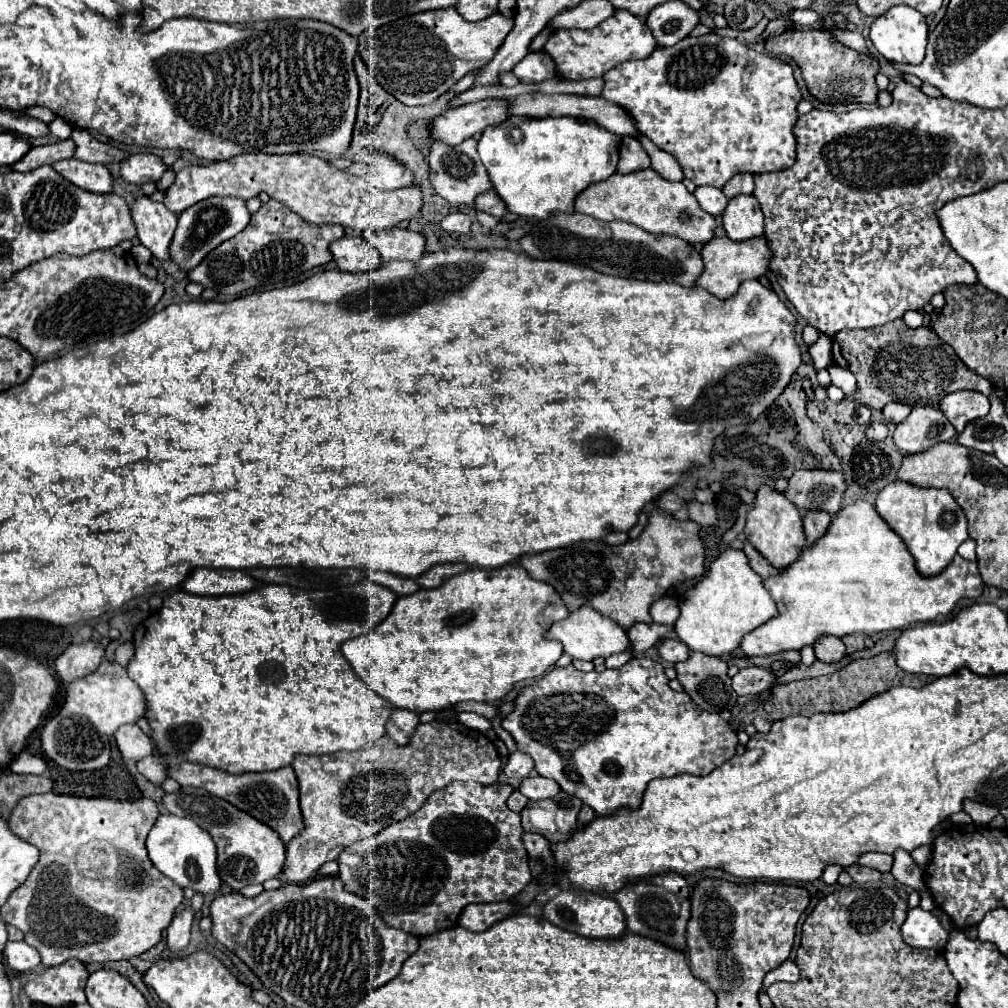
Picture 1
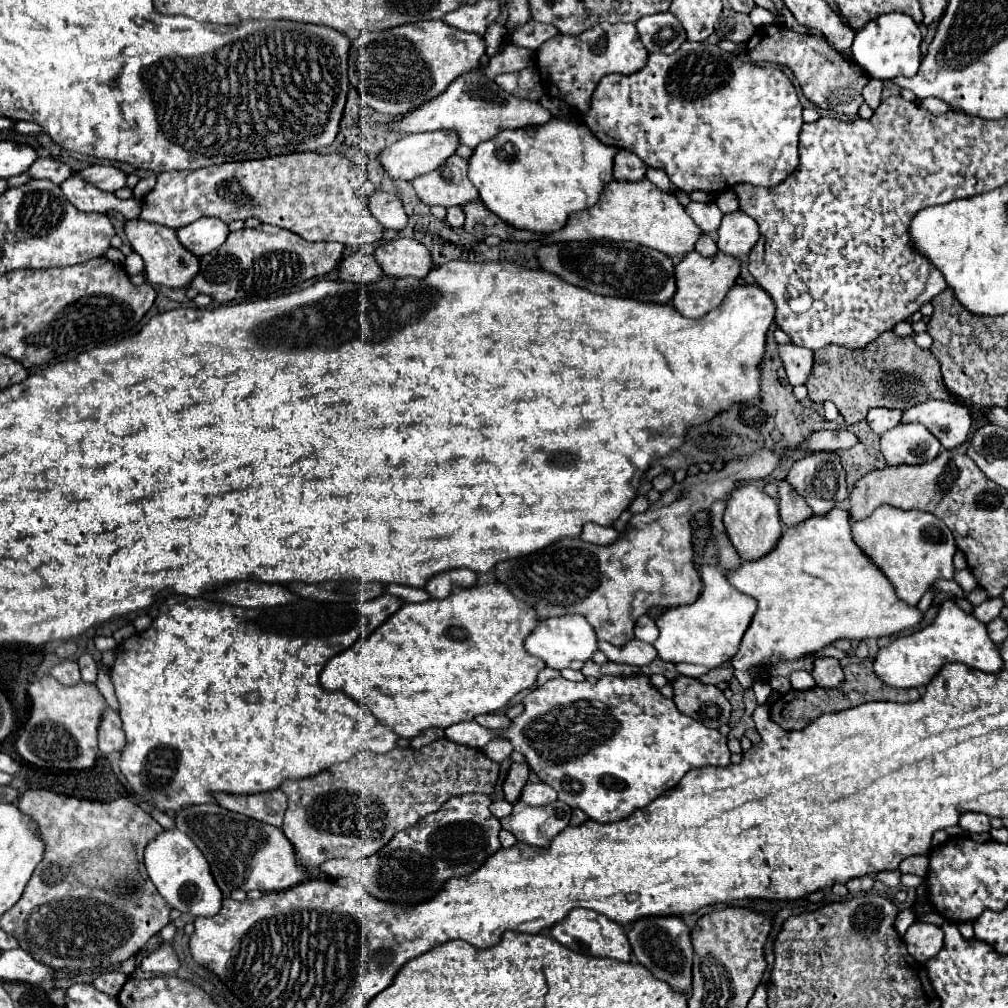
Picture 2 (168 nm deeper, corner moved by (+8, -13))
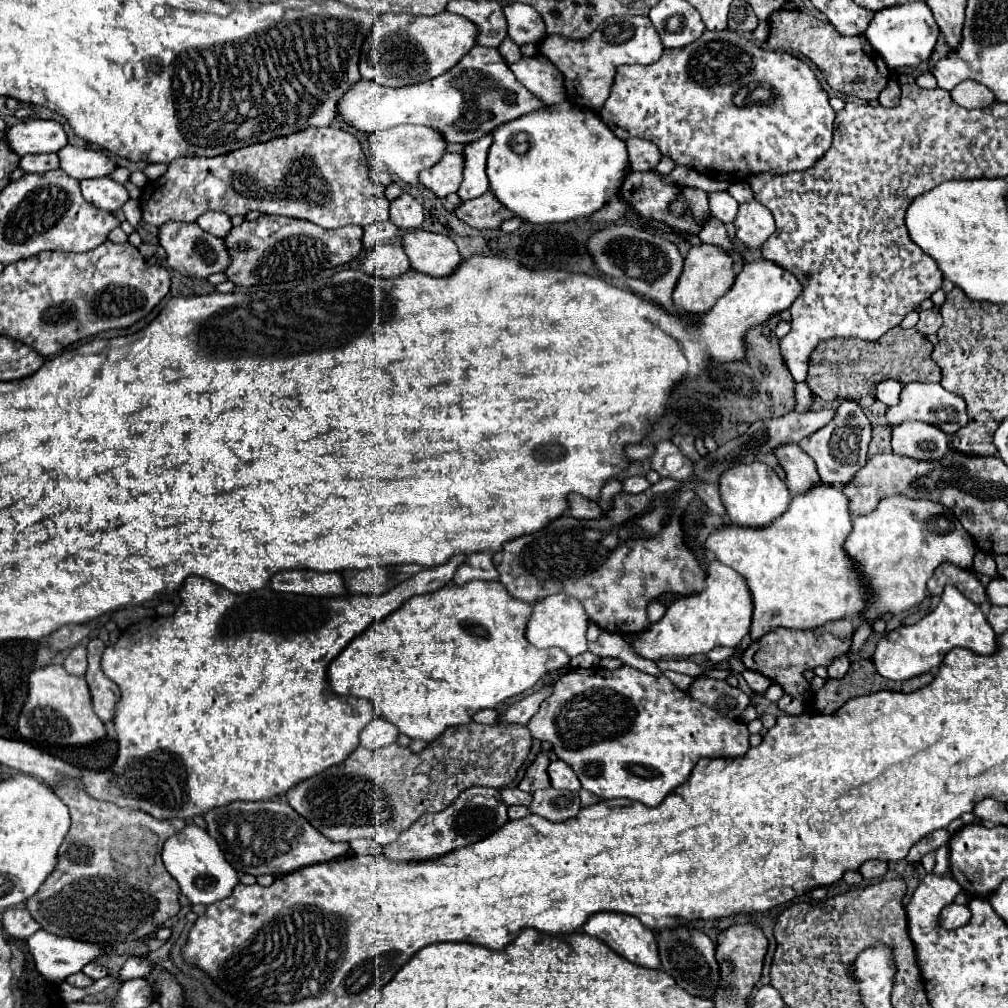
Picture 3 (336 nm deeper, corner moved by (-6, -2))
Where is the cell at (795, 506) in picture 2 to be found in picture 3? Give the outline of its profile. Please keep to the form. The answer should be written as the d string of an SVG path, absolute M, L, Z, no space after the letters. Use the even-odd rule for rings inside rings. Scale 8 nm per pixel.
M797 444L777 446L773 450L773 454L787 474L787 486L789 486L791 494L803 494L813 484L819 482L815 462L811 462L809 454L803 454L803 450Z

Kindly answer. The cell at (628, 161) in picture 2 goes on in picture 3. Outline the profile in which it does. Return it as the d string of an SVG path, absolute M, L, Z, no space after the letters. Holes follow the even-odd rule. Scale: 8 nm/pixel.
M629 138L625 144L627 144L627 152L629 152L631 170L637 170L637 172L655 170L655 166L661 160L661 154L653 146L653 142L639 140L639 138Z

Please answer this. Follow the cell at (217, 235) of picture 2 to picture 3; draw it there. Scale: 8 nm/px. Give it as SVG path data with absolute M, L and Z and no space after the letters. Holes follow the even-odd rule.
M205 212L203 216L199 216L197 224L205 232L209 232L213 236L219 236L219 238L225 238L229 234L229 230L231 230L231 220L223 212Z

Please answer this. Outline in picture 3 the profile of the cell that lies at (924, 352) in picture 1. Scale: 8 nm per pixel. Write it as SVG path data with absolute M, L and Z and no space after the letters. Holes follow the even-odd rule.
M901 326L891 328L885 336L875 342L859 340L859 338L841 338L841 340L825 340L813 350L809 358L809 376L807 386L811 392L825 402L833 402L837 398L855 400L859 406L871 406L875 402L875 386L881 380L893 378L901 384L909 382L939 382L941 372L939 366L931 360L933 344L921 336L915 328L903 330Z

